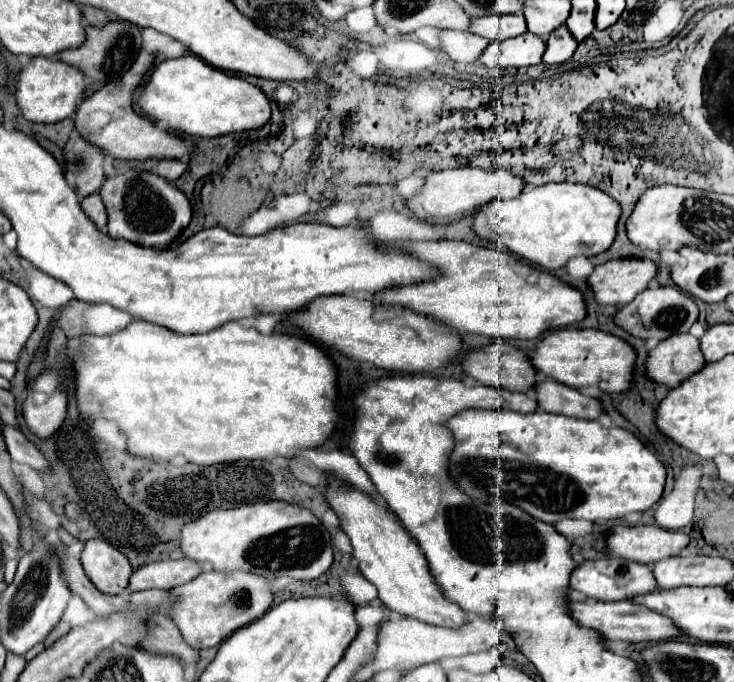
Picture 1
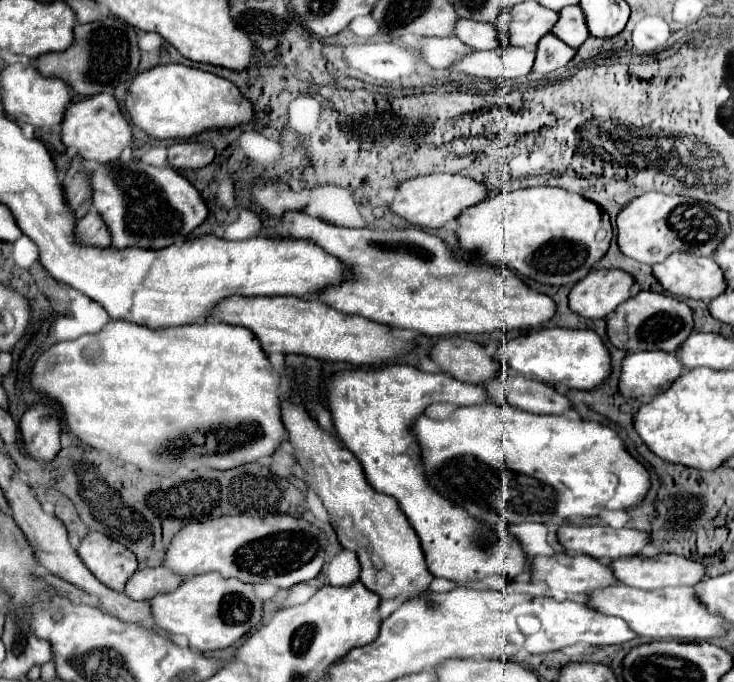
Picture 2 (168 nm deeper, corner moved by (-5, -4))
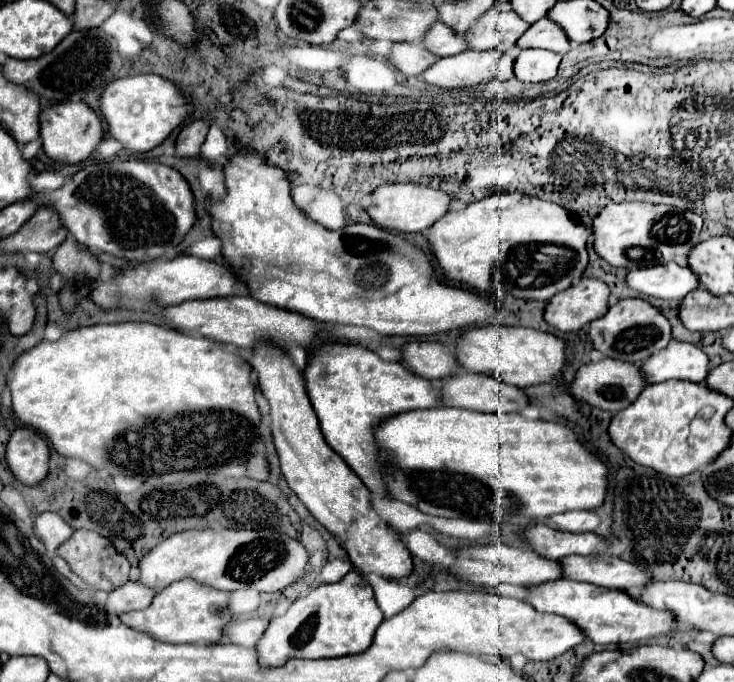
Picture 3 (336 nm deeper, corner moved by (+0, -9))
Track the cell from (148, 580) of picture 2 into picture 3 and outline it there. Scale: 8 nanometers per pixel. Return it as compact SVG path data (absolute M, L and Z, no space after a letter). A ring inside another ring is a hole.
M126 581L122 587L114 589L108 595L106 609L114 615L128 613L128 611L134 611L134 609L144 609L152 603L156 593L158 593L156 589L146 587L140 581Z

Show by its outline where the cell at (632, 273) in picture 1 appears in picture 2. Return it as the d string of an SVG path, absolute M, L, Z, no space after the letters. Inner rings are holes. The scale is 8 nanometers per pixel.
M591 270L583 280L579 280L569 292L569 308L583 318L607 318L621 302L631 298L631 288L635 280L623 270Z

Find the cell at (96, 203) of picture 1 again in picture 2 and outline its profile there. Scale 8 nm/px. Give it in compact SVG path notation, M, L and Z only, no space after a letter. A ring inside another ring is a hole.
M91 210L77 222L75 240L83 246L99 246L99 248L111 246L111 236L107 232L107 226L103 224L101 216L95 210Z

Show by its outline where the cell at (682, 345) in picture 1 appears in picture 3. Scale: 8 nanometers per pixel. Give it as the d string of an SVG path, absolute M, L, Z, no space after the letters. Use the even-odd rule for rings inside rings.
M608 357L608 359L602 359L598 363L588 363L588 365L580 367L570 391L578 401L590 403L590 405L604 409L604 411L618 413L624 407L628 407L632 401L636 401L636 397L642 393L642 389L646 385L648 385L648 381L646 381L646 377L638 365Z

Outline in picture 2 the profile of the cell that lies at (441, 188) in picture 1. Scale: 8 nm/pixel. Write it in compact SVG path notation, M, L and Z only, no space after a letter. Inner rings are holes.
M427 174L401 182L391 202L391 210L413 226L441 228L445 222L455 220L461 214L461 210L479 204L485 198L485 192L487 186L461 174Z

